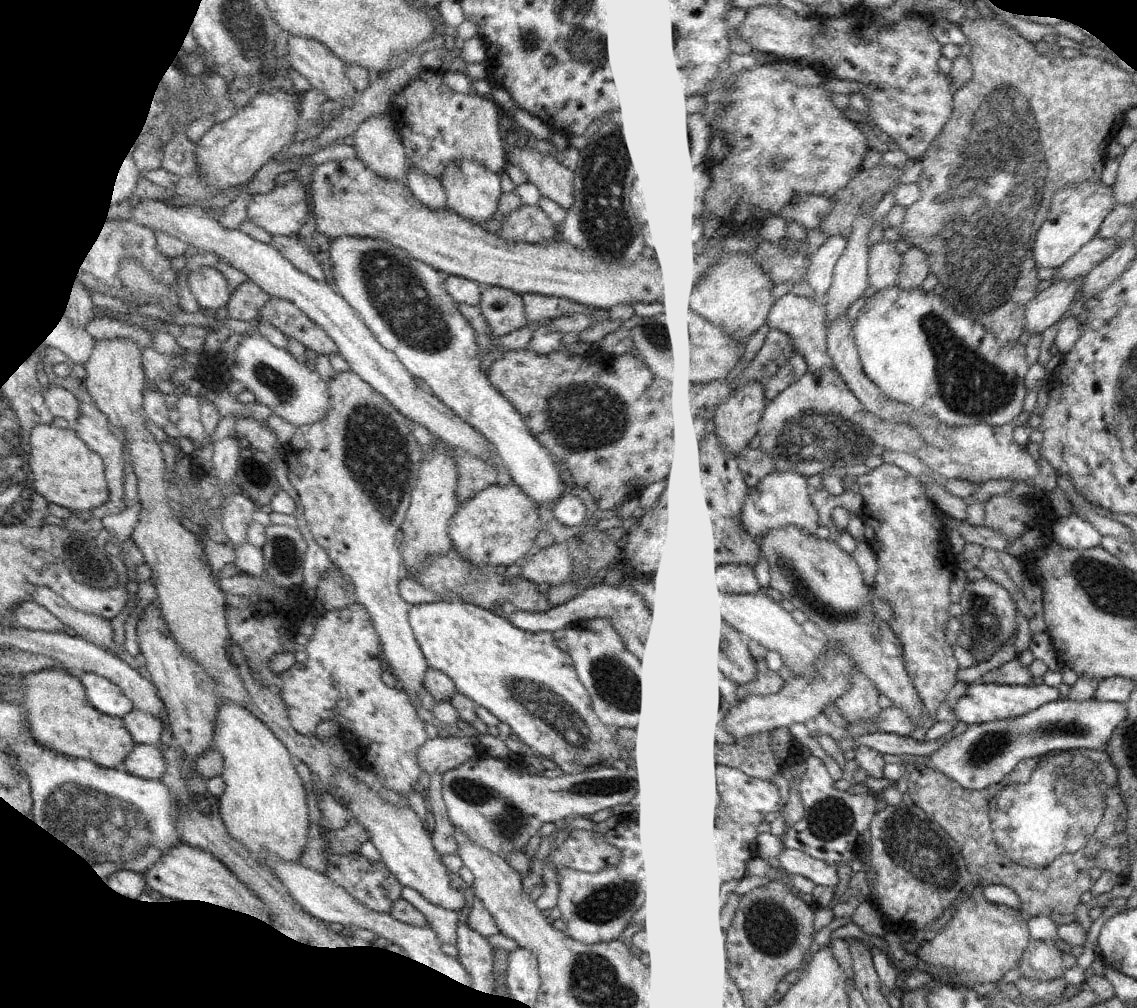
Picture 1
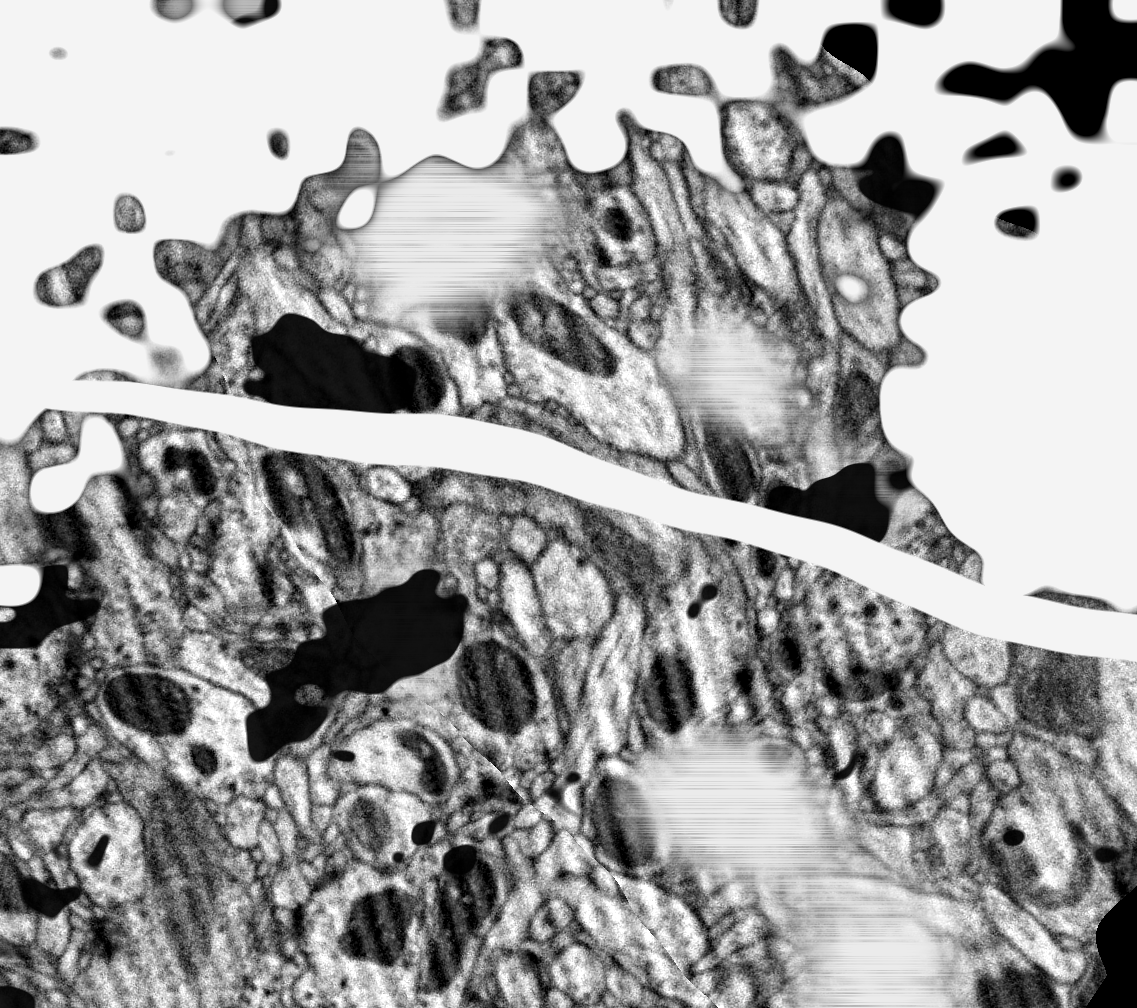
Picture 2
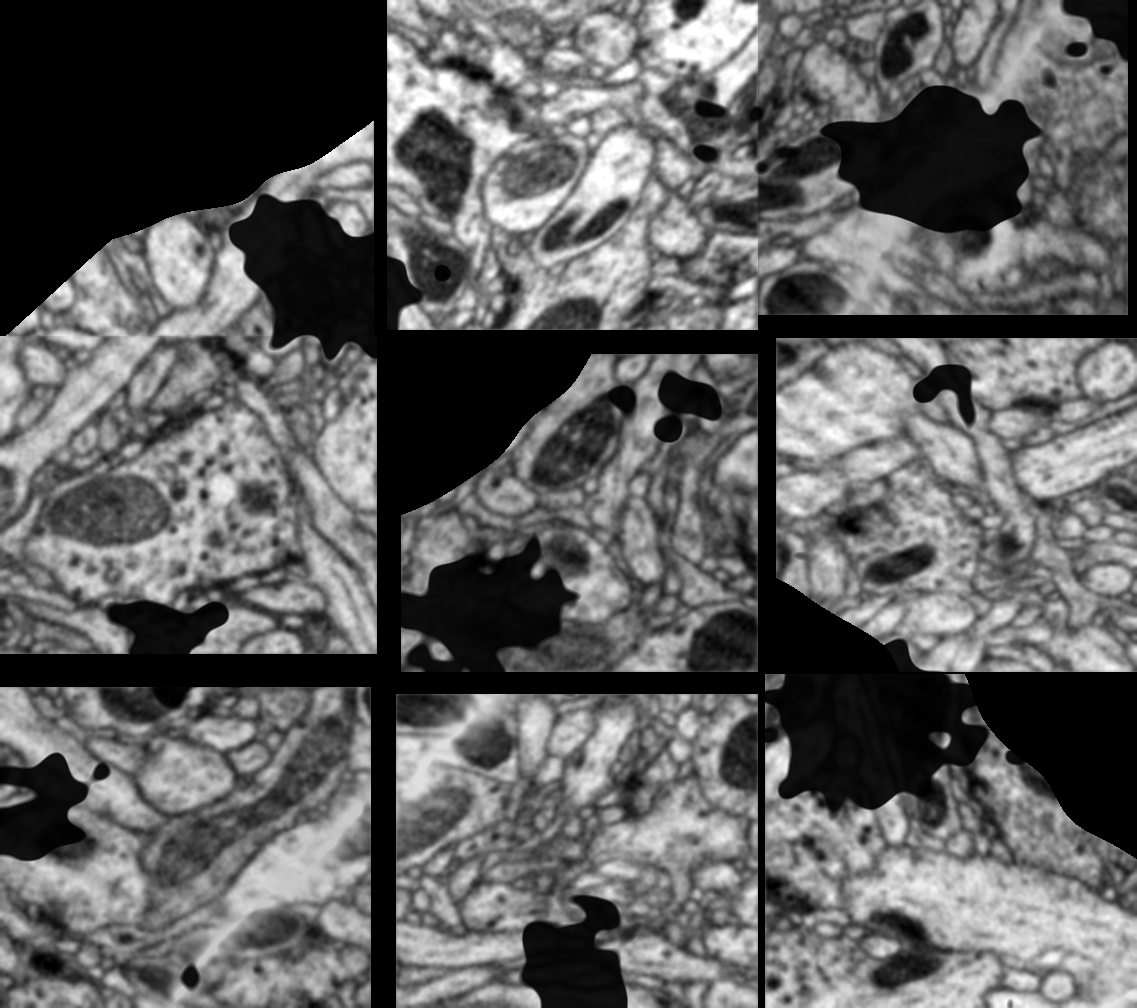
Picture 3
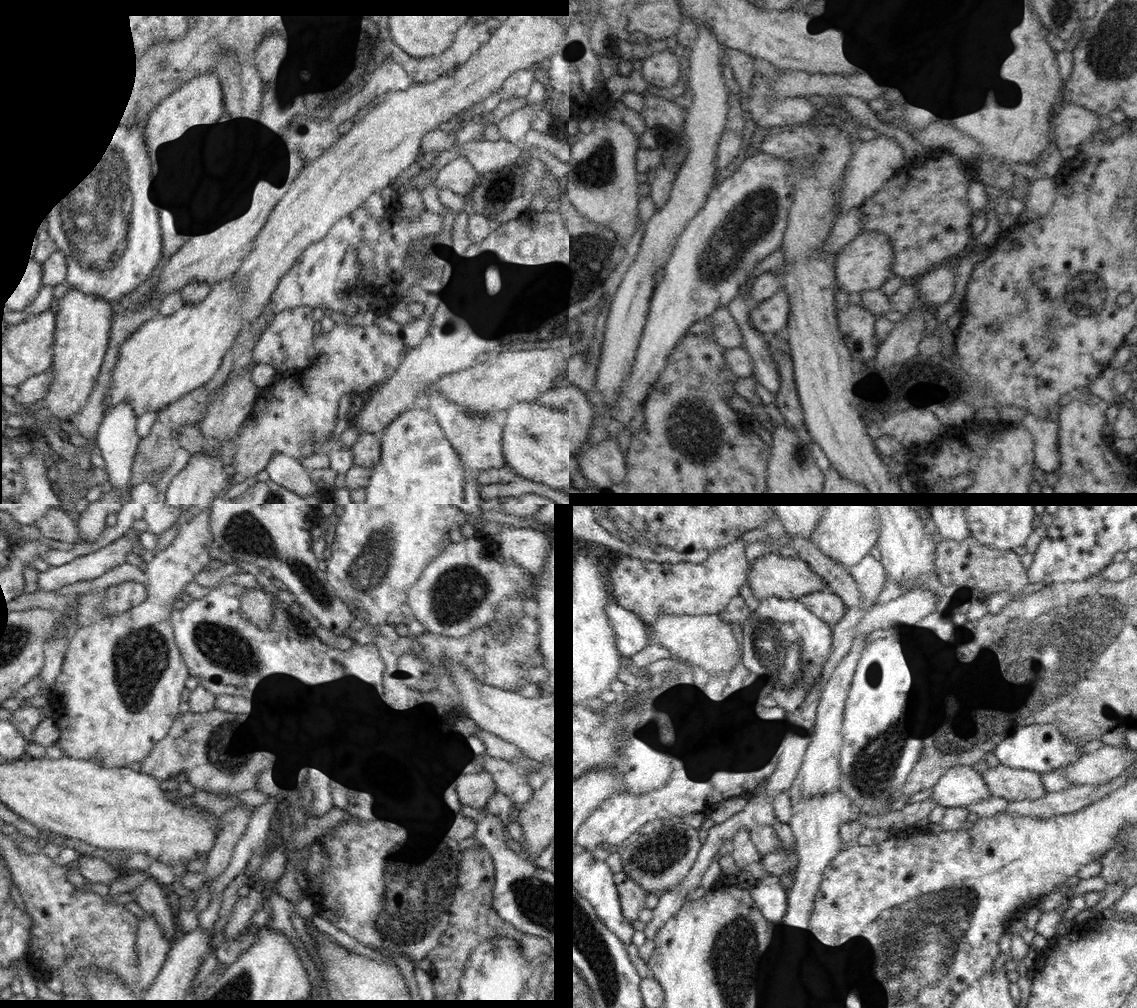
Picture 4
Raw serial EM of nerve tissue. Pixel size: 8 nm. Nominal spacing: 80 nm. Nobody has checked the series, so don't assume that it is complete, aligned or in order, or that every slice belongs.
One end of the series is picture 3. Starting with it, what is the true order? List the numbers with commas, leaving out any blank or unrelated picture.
3, 2, 1, 4

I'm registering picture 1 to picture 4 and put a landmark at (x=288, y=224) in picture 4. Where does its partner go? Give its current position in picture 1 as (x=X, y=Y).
(x=207, y=660)

